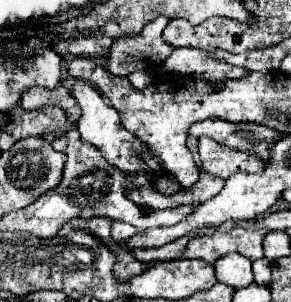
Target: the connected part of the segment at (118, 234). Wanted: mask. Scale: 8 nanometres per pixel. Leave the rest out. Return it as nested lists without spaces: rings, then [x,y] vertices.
[[[113,222],[113,240],[115,242],[127,242],[127,238],[133,238],[135,234],[141,234],[141,230],[135,230],[135,226],[127,222]]]

